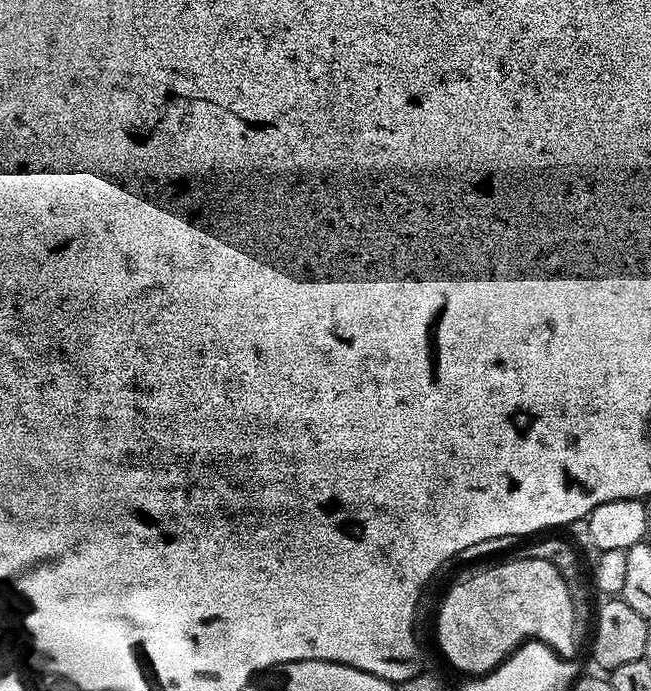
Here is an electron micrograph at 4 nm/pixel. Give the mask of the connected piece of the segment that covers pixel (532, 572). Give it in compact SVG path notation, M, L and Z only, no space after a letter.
M505 559L505 564L496 564L493 568L488 568L485 572L480 572L477 576L472 576L469 580L464 580L461 584L456 584L444 596L444 601L440 604L440 613L436 616L436 636L440 639L440 648L444 651L444 656L457 668L460 674L485 674L499 667L501 663L508 659L515 650L524 644L525 641L543 641L549 648L555 649L564 658L571 657L572 651L576 648L576 612L572 609L572 592L568 589L569 581L550 562L541 560L513 560Z

